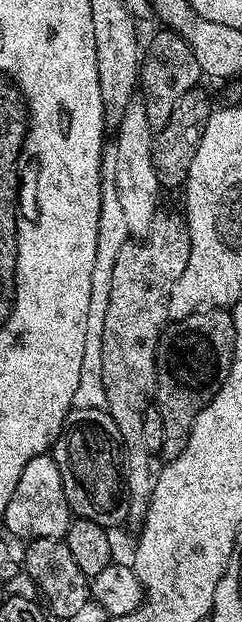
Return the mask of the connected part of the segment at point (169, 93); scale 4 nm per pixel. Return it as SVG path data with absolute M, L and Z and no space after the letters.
M160 32L164 33L158 34L143 50L138 84L138 97L146 107L146 119L153 131L158 131L167 123L170 111L174 111L174 103L178 103L186 91L197 88L202 80L194 51L190 51L190 47L177 33Z

